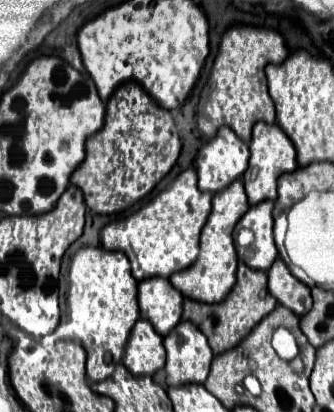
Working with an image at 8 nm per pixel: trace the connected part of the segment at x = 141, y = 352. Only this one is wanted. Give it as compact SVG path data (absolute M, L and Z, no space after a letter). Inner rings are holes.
M139 319L129 335L123 365L133 375L153 375L165 365L163 337L153 329L147 319Z

